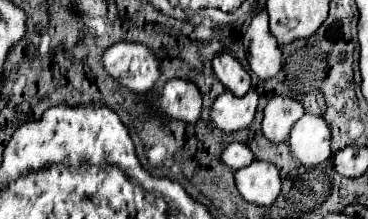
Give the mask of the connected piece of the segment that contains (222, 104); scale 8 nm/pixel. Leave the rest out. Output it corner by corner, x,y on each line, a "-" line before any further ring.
224,91
216,97
212,103
208,117
204,119
208,127
222,131
222,133
236,133
240,129
246,129
256,113
258,105
258,93
248,91
244,97
234,97

